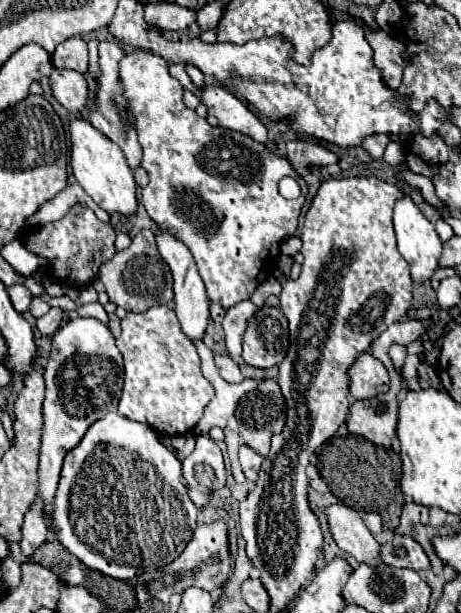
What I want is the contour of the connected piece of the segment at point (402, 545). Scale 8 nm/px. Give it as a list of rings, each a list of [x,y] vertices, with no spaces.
[[[393,535],[391,541],[387,541],[381,547],[381,559],[385,565],[391,567],[405,567],[405,569],[413,569],[413,571],[421,571],[421,569],[429,569],[429,557],[423,551],[423,547],[411,539],[409,535]]]

